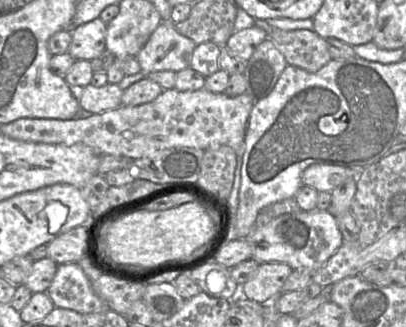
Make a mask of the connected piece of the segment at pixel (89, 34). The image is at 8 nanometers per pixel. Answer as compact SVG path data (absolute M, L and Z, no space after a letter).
M100 17L71 27L72 41L68 53L75 60L92 60L106 50L107 24Z

